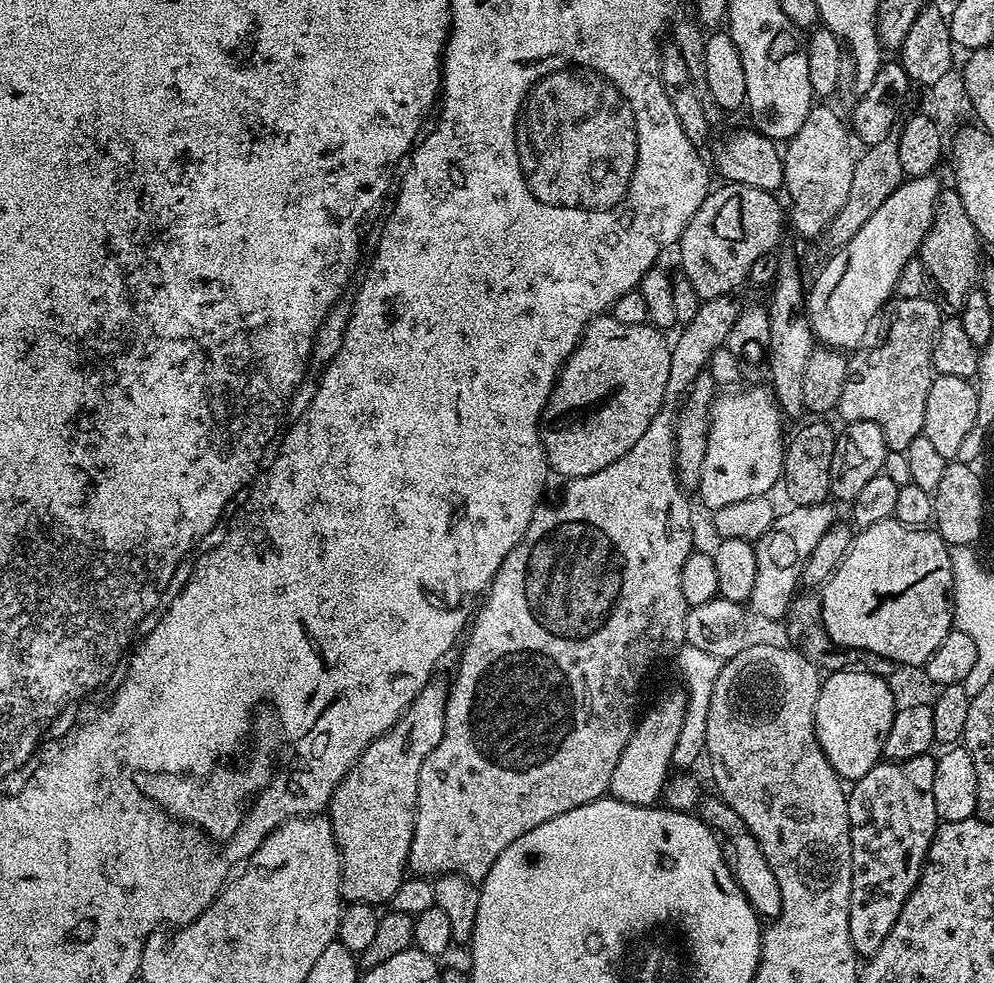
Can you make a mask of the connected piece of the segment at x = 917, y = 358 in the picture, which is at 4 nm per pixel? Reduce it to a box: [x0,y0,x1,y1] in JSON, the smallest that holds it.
[838,295,942,453]

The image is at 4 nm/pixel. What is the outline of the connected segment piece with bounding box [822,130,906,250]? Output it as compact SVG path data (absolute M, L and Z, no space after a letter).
M892 131L882 138L882 142L874 142L863 149L864 153L856 156L856 165L854 166L854 178L850 178L850 191L846 193L846 202L842 202L842 210L834 214L834 218L824 229L822 241L828 247L828 250L835 250L846 246L858 230L878 211L878 206L898 190L898 186L903 184L906 177L902 170L902 161L898 159L898 138L899 131Z

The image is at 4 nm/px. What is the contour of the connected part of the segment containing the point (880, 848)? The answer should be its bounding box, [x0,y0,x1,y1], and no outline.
[848,754,938,958]

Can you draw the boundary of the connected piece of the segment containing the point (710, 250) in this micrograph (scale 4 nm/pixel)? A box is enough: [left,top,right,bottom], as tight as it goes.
[678,182,786,301]

